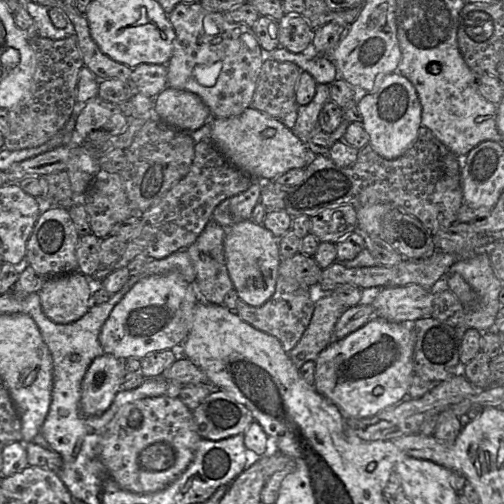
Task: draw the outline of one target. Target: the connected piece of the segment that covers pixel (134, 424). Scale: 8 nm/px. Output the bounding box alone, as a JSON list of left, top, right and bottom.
[100,397,200,494]

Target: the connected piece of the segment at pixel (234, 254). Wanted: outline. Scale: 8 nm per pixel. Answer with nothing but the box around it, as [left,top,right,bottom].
[224,219,282,306]

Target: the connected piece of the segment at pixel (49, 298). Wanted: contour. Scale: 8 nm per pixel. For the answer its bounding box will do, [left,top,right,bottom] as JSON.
[38,271,93,324]

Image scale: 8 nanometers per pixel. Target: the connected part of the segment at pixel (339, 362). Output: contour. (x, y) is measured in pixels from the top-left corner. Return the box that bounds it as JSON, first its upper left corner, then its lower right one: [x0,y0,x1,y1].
[315,318,414,418]

